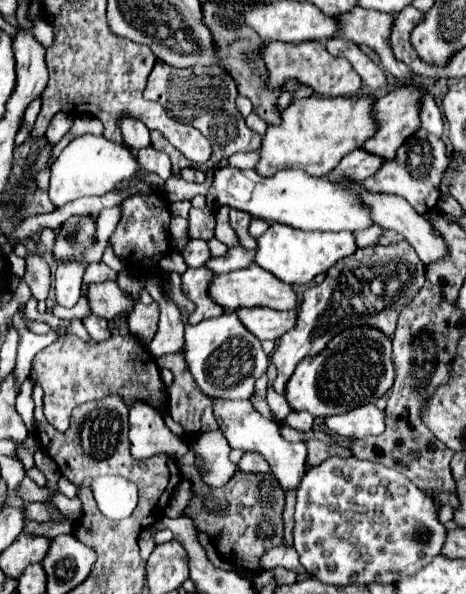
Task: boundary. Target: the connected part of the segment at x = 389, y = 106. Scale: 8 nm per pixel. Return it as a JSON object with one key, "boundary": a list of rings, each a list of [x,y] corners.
{"boundary":[[[396,87],[392,89],[388,95],[384,95],[380,101],[376,101],[376,119],[378,119],[378,133],[368,139],[364,143],[362,149],[376,153],[384,159],[392,159],[396,157],[396,149],[400,149],[400,145],[404,145],[404,141],[408,137],[412,137],[412,133],[416,133],[416,129],[420,129],[420,97],[424,97],[422,89],[416,87]]]}

